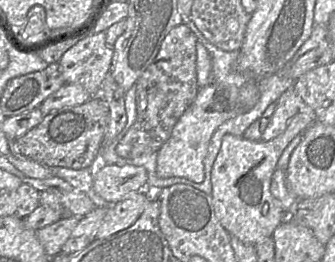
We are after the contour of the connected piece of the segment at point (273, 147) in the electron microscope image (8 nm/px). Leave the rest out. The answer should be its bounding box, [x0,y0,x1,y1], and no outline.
[210,113,314,245]

